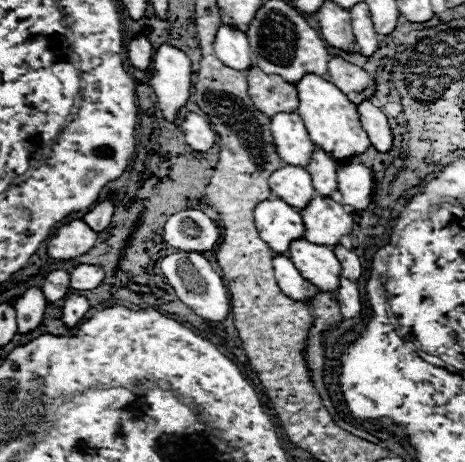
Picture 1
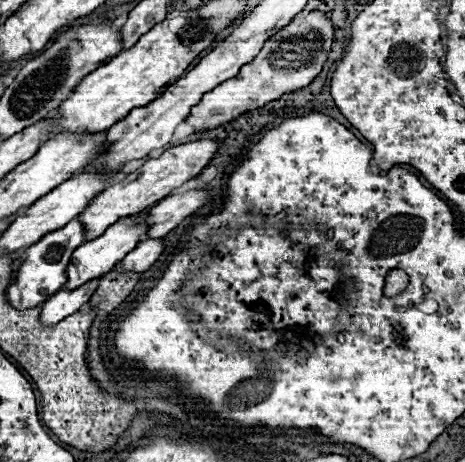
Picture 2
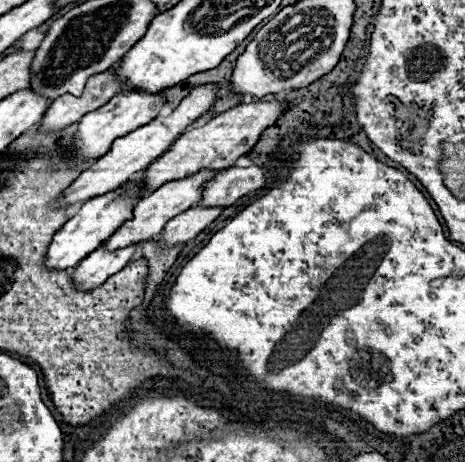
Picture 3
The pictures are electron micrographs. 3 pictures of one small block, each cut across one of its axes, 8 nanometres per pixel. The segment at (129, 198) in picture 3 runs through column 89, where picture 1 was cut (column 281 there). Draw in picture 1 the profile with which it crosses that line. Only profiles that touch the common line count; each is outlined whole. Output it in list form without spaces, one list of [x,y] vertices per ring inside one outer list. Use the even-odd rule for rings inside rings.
[[[280,198],[260,202],[254,210],[254,222],[260,238],[264,238],[276,254],[288,254],[288,242],[292,242],[292,238],[304,238],[304,222],[298,210]]]

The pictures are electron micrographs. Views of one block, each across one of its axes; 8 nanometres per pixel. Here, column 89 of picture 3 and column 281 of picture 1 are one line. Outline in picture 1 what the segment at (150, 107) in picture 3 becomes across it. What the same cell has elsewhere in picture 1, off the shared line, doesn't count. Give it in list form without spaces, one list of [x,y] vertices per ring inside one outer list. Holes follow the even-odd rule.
[[[296,112],[276,114],[274,118],[270,118],[270,128],[274,136],[274,146],[282,162],[306,168],[312,158],[314,144],[304,128],[302,118]]]

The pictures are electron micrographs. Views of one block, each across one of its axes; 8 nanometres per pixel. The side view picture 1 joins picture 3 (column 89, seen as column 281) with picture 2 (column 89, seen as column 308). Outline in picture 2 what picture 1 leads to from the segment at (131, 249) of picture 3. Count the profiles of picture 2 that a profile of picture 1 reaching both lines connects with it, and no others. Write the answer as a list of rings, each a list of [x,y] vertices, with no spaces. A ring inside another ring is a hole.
[[[98,280],[94,282],[86,282],[84,286],[68,292],[68,290],[58,290],[56,294],[52,294],[44,304],[42,304],[42,312],[40,312],[40,322],[44,326],[52,326],[56,322],[62,322],[62,318],[68,318],[70,314],[78,312],[94,294],[98,286]]]

